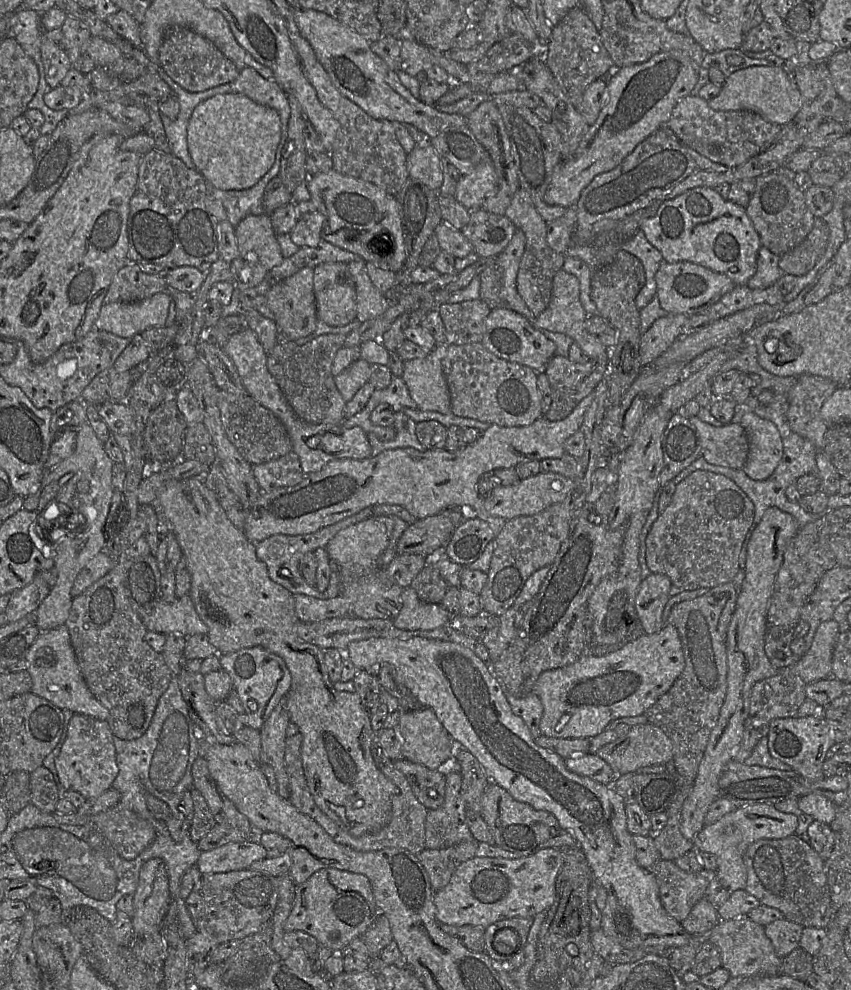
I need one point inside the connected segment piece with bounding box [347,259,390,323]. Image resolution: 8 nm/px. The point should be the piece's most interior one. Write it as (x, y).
(370, 302)

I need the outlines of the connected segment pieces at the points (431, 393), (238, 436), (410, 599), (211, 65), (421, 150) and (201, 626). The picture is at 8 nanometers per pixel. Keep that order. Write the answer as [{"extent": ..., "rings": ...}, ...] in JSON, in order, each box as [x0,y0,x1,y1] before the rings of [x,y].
[{"extent":[402,344,452,414],"rings":[[[437,344],[425,358],[403,363],[402,379],[411,398],[422,411],[452,414],[448,385],[442,370],[447,345]]]},{"extent":[217,389,293,465],"rings":[[[219,389],[217,405],[222,426],[229,440],[242,457],[252,465],[278,459],[293,450],[291,439],[283,423],[249,395],[235,395]]]},{"extent":[393,587,451,630],"rings":[[[412,587],[401,594],[401,609],[393,620],[401,630],[433,630],[448,625],[451,615],[441,604],[422,602]]]},{"extent":[159,27,240,92],"rings":[[[184,27],[170,28],[159,48],[159,66],[178,85],[188,92],[202,92],[234,81],[240,71],[233,62],[208,39]]]},{"extent":[407,144,443,190],"rings":[[[430,144],[418,146],[407,155],[407,168],[410,178],[419,180],[433,190],[439,190],[443,184],[441,157]]]},{"extent":[142,594,208,636],"rings":[[[189,594],[177,597],[173,602],[158,601],[153,609],[142,617],[149,631],[183,636],[208,634],[208,627],[198,616]]]}]

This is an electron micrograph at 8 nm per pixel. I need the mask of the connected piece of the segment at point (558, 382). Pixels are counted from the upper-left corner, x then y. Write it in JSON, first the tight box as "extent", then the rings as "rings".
{"extent":[543,356,608,421],"rings":[[[553,356],[544,370],[551,388],[552,402],[543,416],[550,421],[566,418],[606,378],[608,370],[608,359],[575,363],[568,357]]]}

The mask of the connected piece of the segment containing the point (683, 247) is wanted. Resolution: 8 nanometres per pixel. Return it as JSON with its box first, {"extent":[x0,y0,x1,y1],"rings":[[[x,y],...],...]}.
{"extent":[639,187,762,286],"rings":[[[696,187],[675,198],[663,201],[656,214],[644,219],[639,229],[643,231],[647,240],[661,252],[664,261],[668,263],[699,264],[726,275],[735,286],[746,284],[756,272],[758,250],[762,246],[759,234],[748,217],[746,208],[724,199],[714,188]]]}

